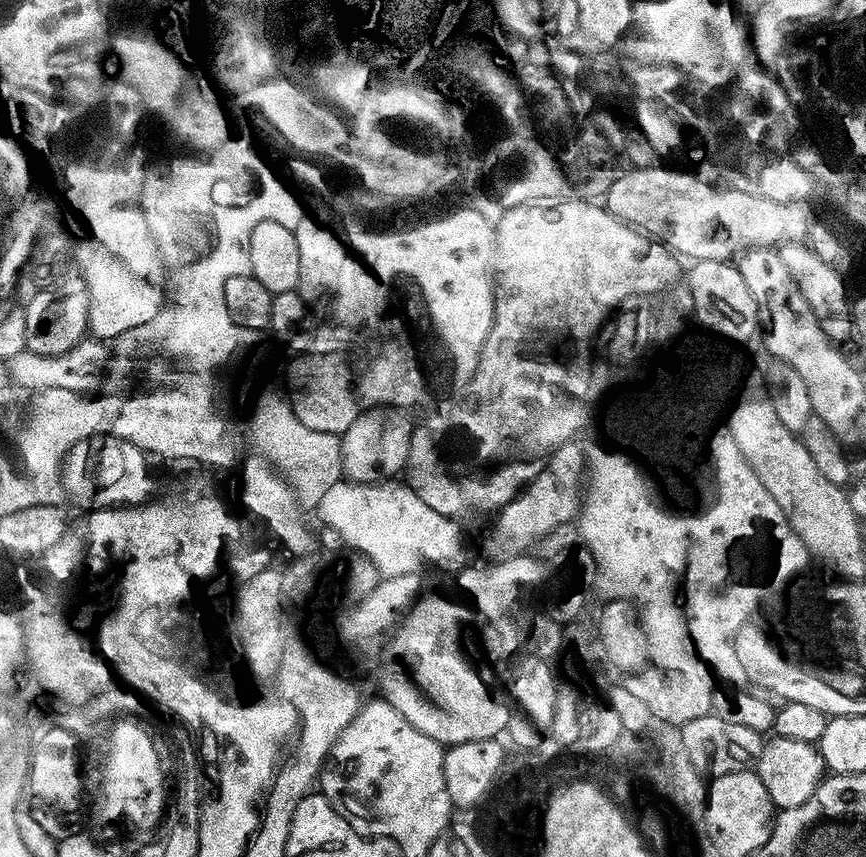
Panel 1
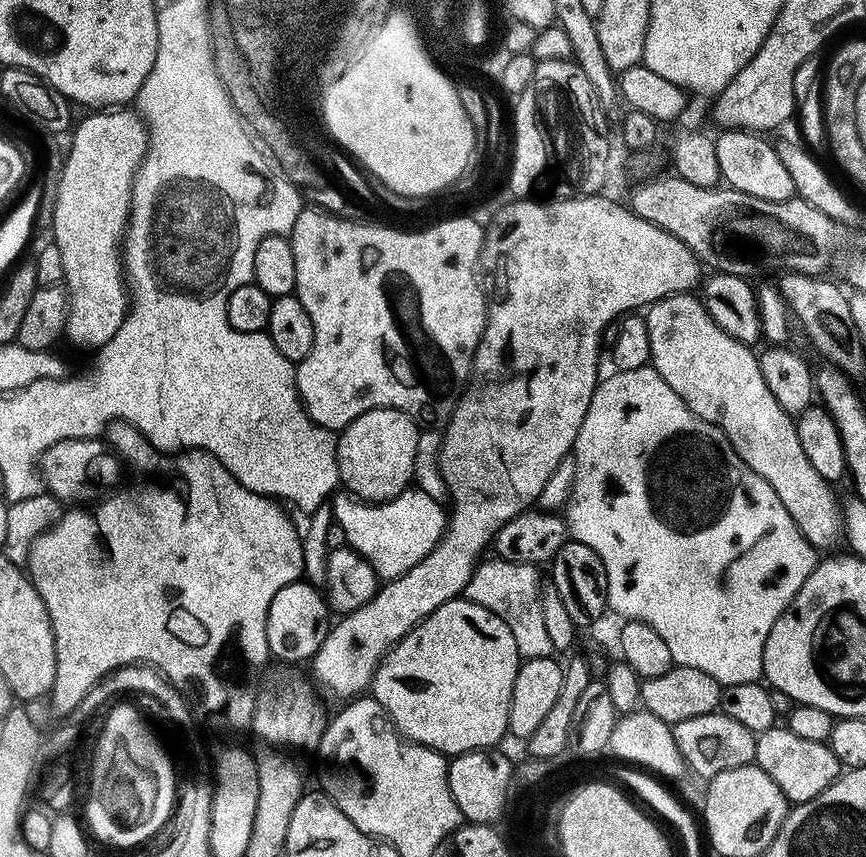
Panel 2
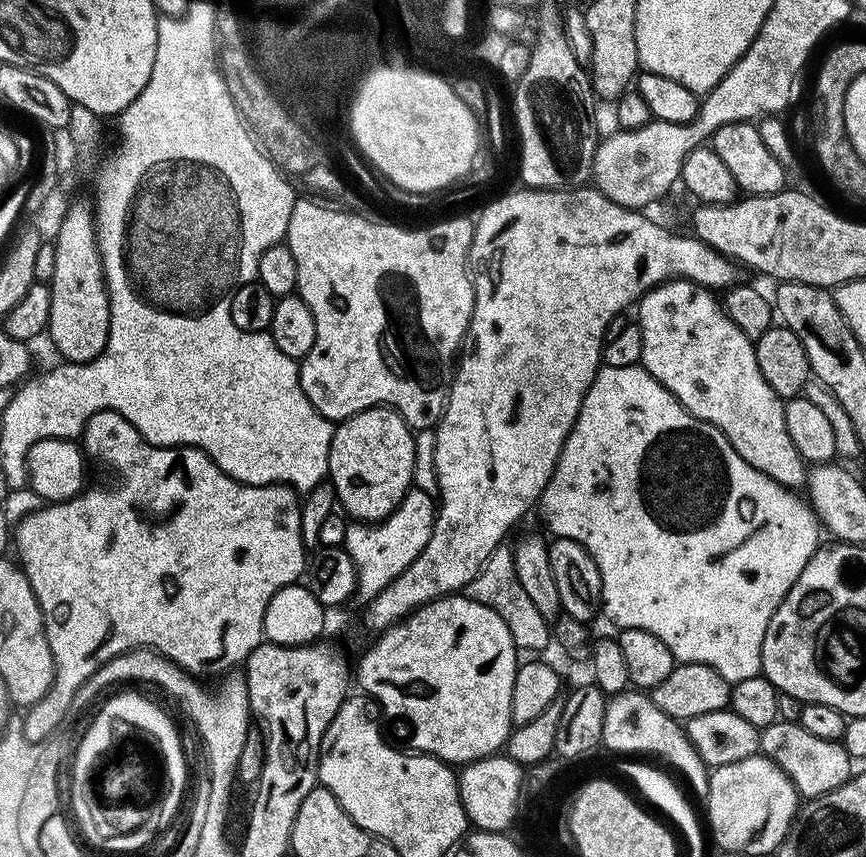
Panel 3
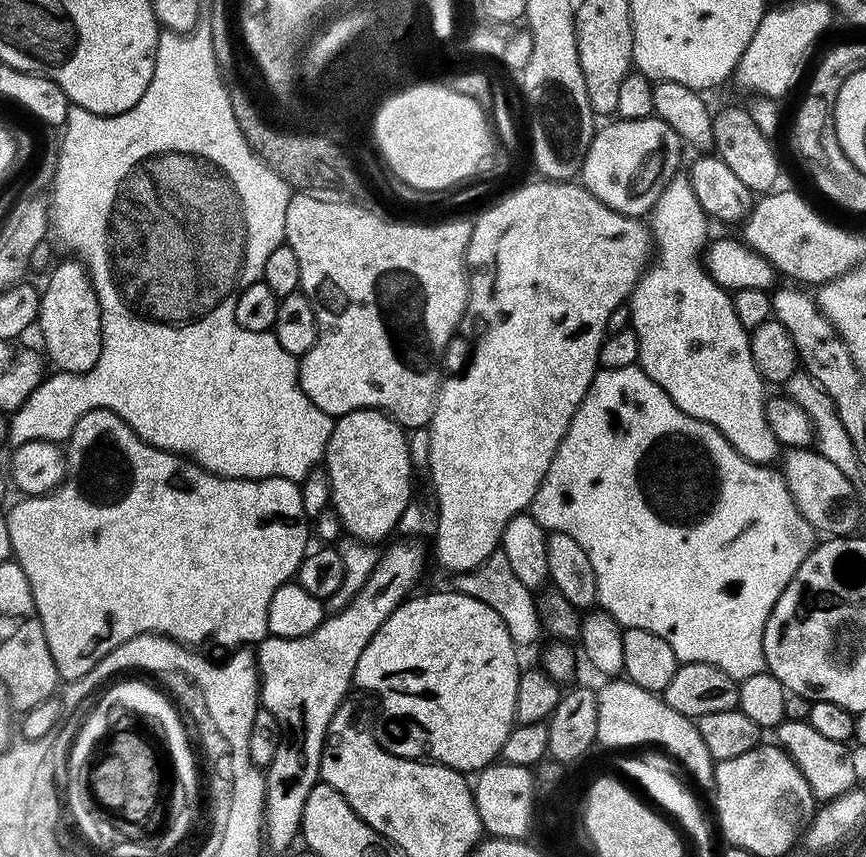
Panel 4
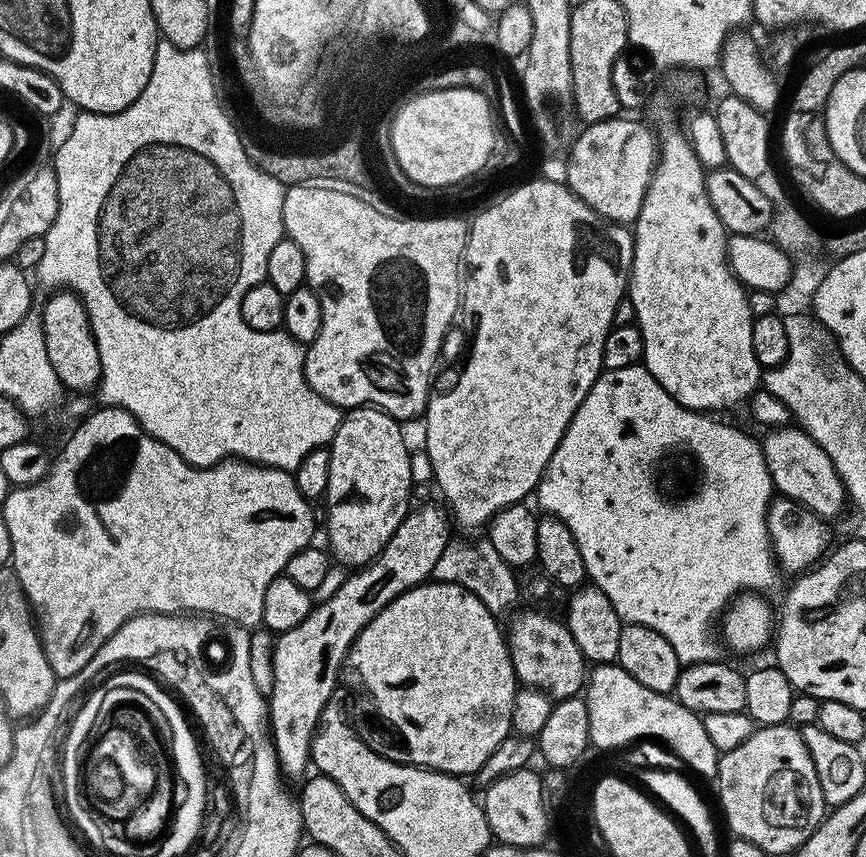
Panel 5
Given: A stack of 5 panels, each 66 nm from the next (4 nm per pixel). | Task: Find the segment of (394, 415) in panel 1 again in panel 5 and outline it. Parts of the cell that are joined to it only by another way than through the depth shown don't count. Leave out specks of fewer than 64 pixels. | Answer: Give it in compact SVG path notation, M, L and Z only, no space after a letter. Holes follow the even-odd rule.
M365 406L353 408L341 419L338 430L334 434L329 452L329 484L326 493L328 507L328 544L331 555L341 565L349 564L349 569L359 570L372 563L381 550L390 542L390 538L398 530L400 523L410 511L408 499L412 496L413 453L406 450L400 431L401 421L381 408Z

